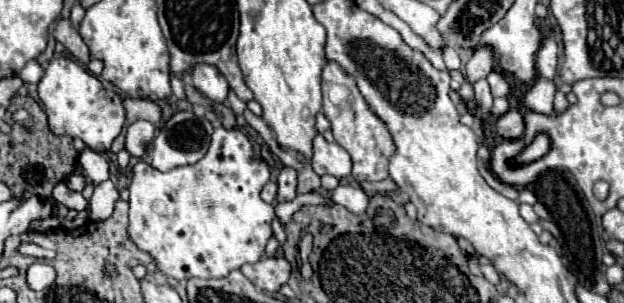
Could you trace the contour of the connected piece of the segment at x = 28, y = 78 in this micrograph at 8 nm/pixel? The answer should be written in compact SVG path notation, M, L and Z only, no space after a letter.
M30 61L20 73L18 77L24 81L24 83L38 83L44 75L44 67L38 63L38 61Z

